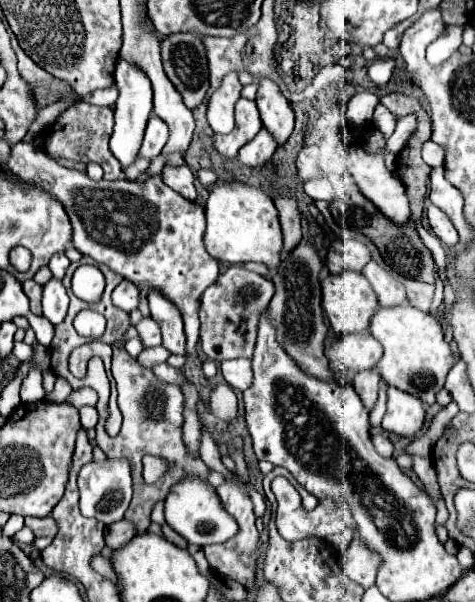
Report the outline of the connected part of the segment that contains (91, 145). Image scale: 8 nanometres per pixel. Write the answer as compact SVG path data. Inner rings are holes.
M75 102L69 108L65 108L57 120L41 132L43 148L53 158L65 158L73 162L97 162L103 168L105 180L117 180L119 178L119 160L109 150L109 136L113 126L113 110L107 106L93 106L85 102Z

